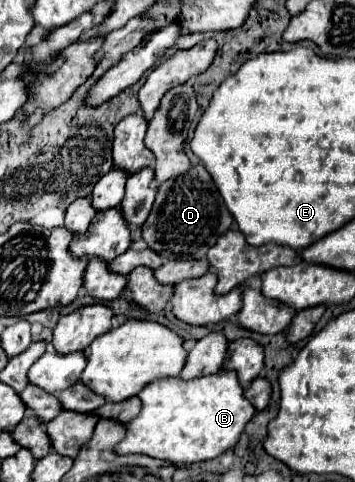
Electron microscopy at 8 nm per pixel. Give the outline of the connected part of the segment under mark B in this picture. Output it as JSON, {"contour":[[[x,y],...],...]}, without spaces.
{"contour":[[[221,370],[203,378],[181,380],[161,378],[139,392],[143,410],[127,424],[123,442],[115,446],[117,454],[149,454],[173,462],[175,466],[193,464],[217,458],[237,444],[249,420],[255,416],[255,406],[245,398],[245,388],[239,384],[237,374]]]}

